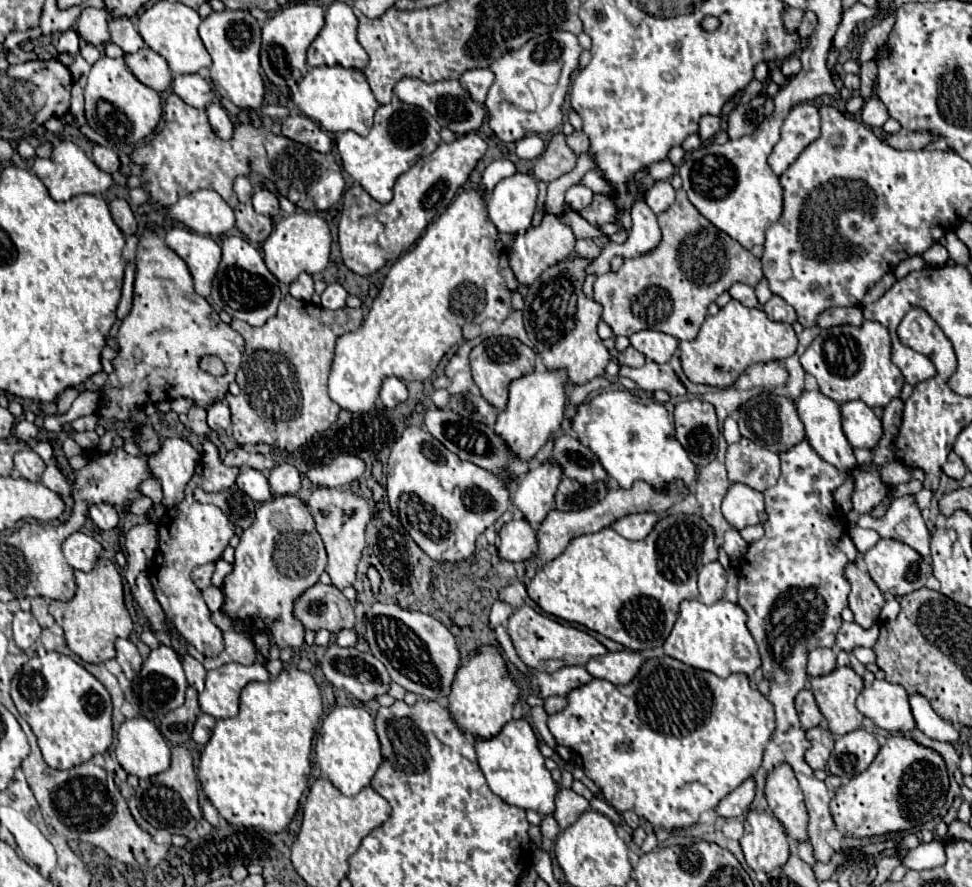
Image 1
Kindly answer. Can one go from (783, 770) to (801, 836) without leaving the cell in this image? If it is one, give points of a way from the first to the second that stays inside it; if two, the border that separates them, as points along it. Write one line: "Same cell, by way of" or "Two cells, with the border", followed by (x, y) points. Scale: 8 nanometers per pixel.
Same cell, by way of (792, 803)

